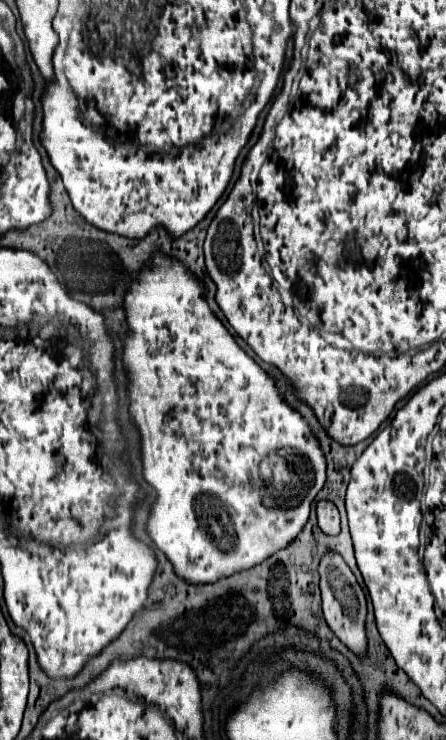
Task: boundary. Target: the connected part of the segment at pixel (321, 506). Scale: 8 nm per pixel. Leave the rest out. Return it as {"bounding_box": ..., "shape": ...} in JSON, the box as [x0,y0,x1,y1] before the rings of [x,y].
{"bounding_box":[315,500,339,534],"shape":[[[319,500],[315,510],[317,510],[319,528],[325,534],[339,534],[339,512],[337,512],[335,504],[329,500]]]}

